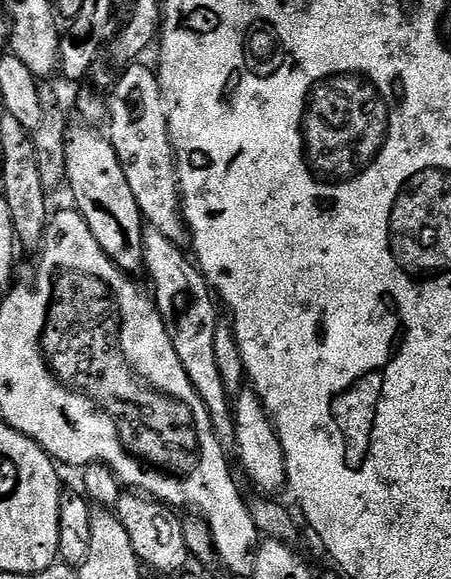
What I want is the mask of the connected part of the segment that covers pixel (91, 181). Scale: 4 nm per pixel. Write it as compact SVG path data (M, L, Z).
M78 123L72 124L66 133L66 184L71 195L76 212L79 212L86 221L86 225L93 232L98 246L109 256L110 261L128 275L144 272L143 231L145 228L142 213L137 207L129 183L126 182L125 171L121 170L120 160L112 147L110 138L101 135L98 128Z

